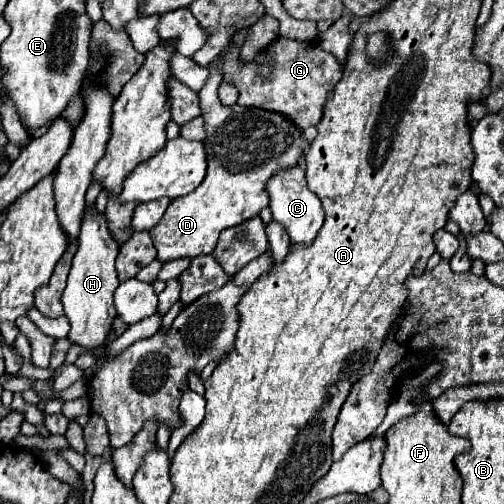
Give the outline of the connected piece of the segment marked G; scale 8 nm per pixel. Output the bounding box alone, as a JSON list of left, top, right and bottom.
[210,29,342,131]

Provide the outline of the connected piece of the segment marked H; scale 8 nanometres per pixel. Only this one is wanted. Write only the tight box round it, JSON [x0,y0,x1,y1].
[62,207,118,369]

